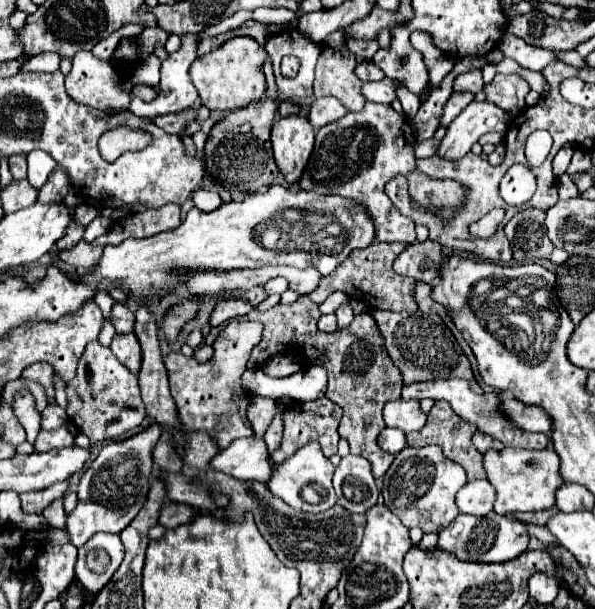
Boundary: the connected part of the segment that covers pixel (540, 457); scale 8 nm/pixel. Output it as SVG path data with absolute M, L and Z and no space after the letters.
M549 446L547 450L519 450L519 448L503 448L503 450L487 450L483 454L483 468L487 472L487 480L497 492L495 512L511 514L511 512L531 512L531 510L547 510L555 506L555 490L561 480L559 472L559 456Z

